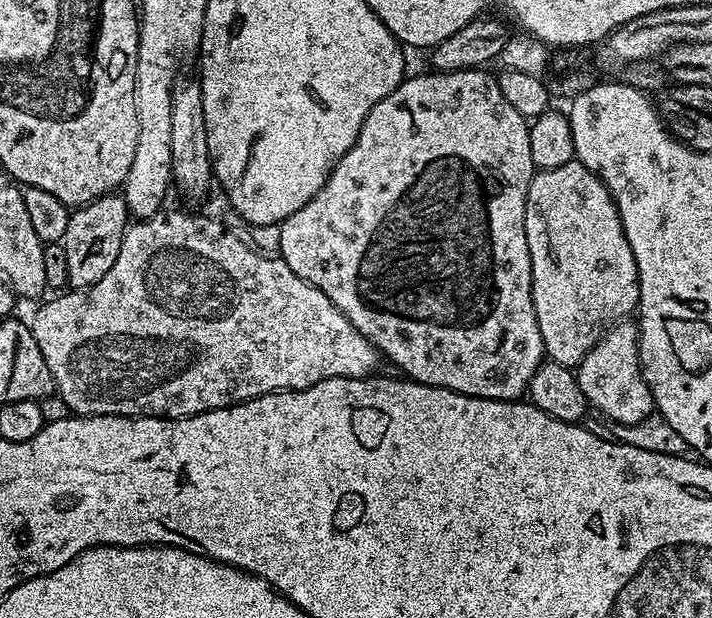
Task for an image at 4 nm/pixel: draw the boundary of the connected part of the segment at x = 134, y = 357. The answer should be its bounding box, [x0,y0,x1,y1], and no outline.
[30,210,378,420]

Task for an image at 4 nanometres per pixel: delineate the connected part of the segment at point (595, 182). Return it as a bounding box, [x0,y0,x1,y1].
[526,160,640,369]

